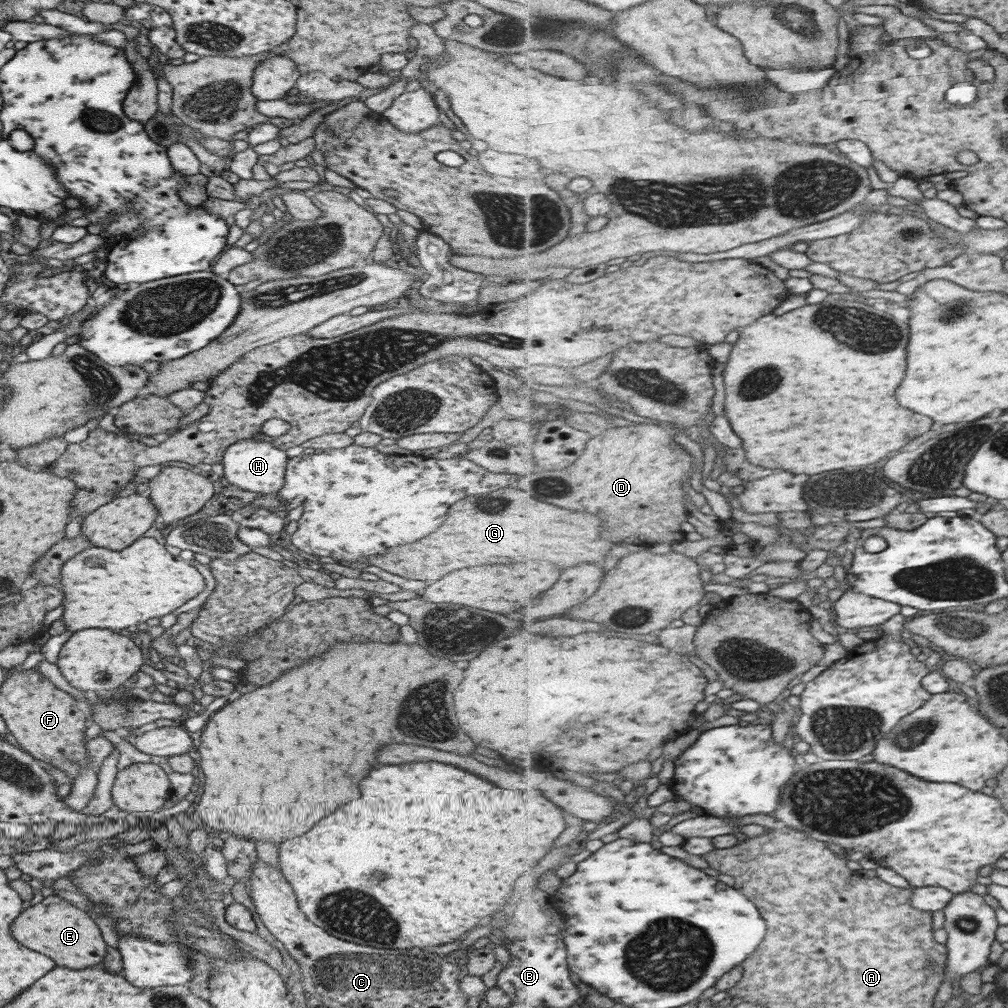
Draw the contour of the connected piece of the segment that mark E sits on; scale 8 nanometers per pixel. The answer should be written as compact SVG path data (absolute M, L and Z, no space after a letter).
M56 895L43 897L42 900L21 909L19 916L11 922L11 936L25 948L35 950L51 958L57 966L71 970L81 970L93 964L101 964L105 956L105 943L101 939L98 926L84 911L77 909Z

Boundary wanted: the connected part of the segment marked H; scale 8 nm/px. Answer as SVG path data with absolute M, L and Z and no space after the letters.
M265 439L237 440L231 446L227 446L221 455L220 466L223 471L221 479L224 484L233 484L249 492L277 493L284 483L287 459L285 451L271 446Z

